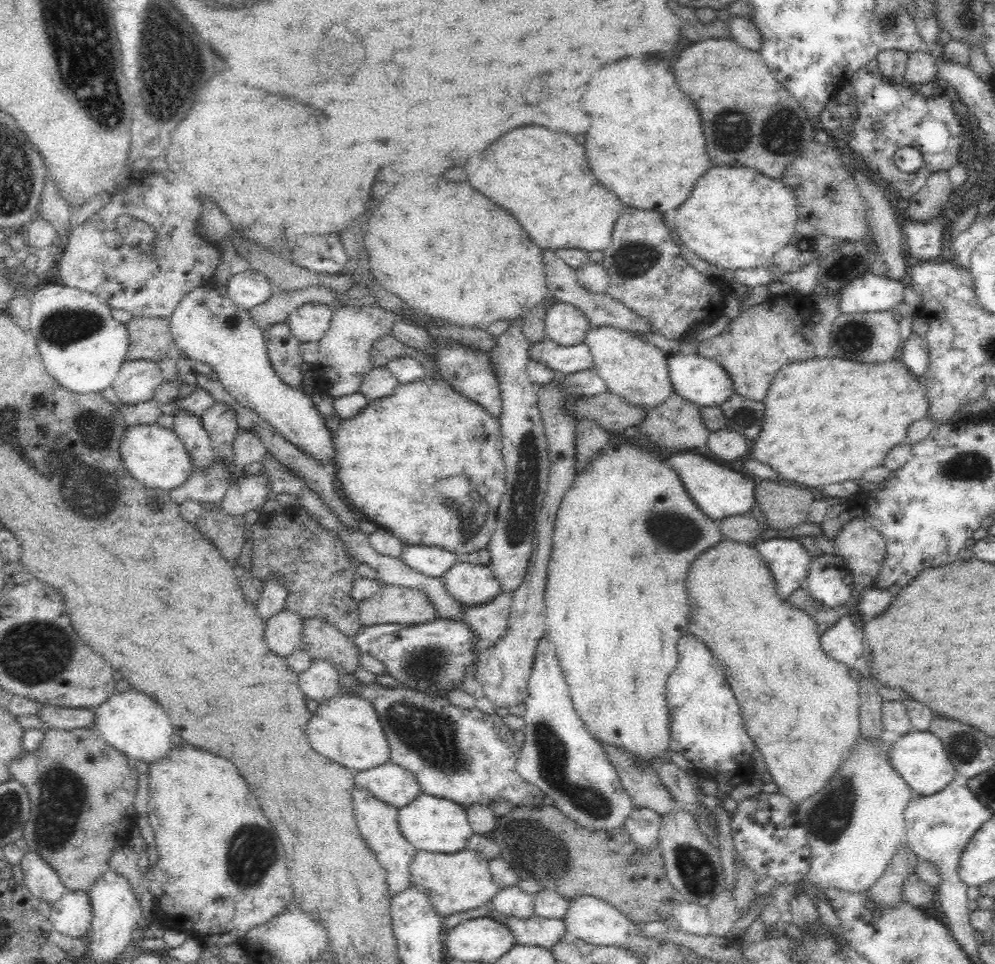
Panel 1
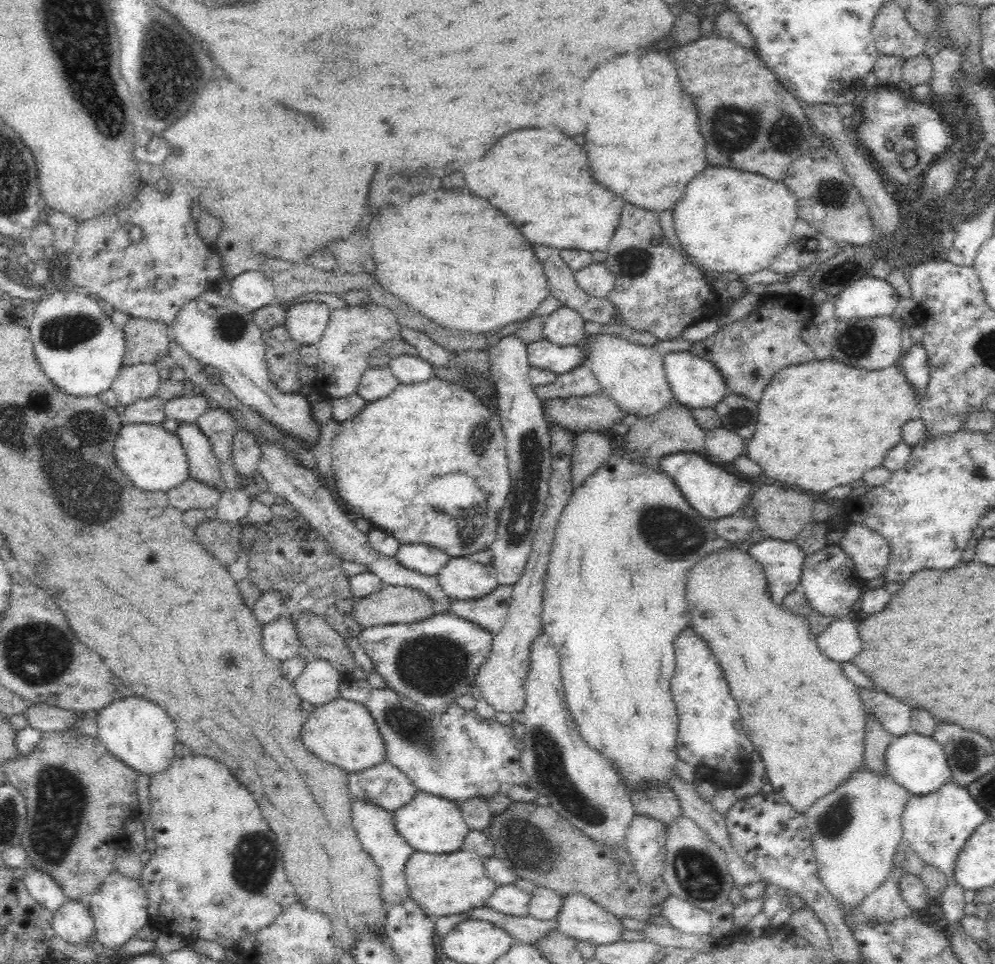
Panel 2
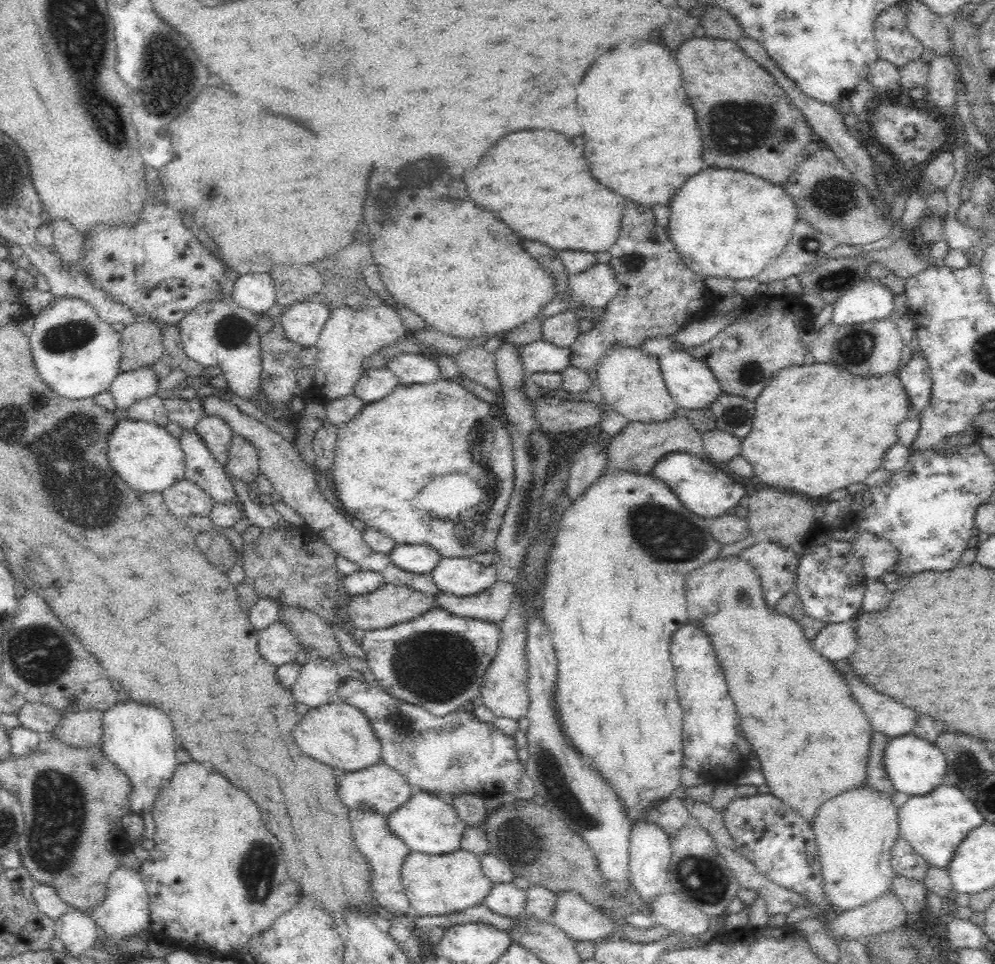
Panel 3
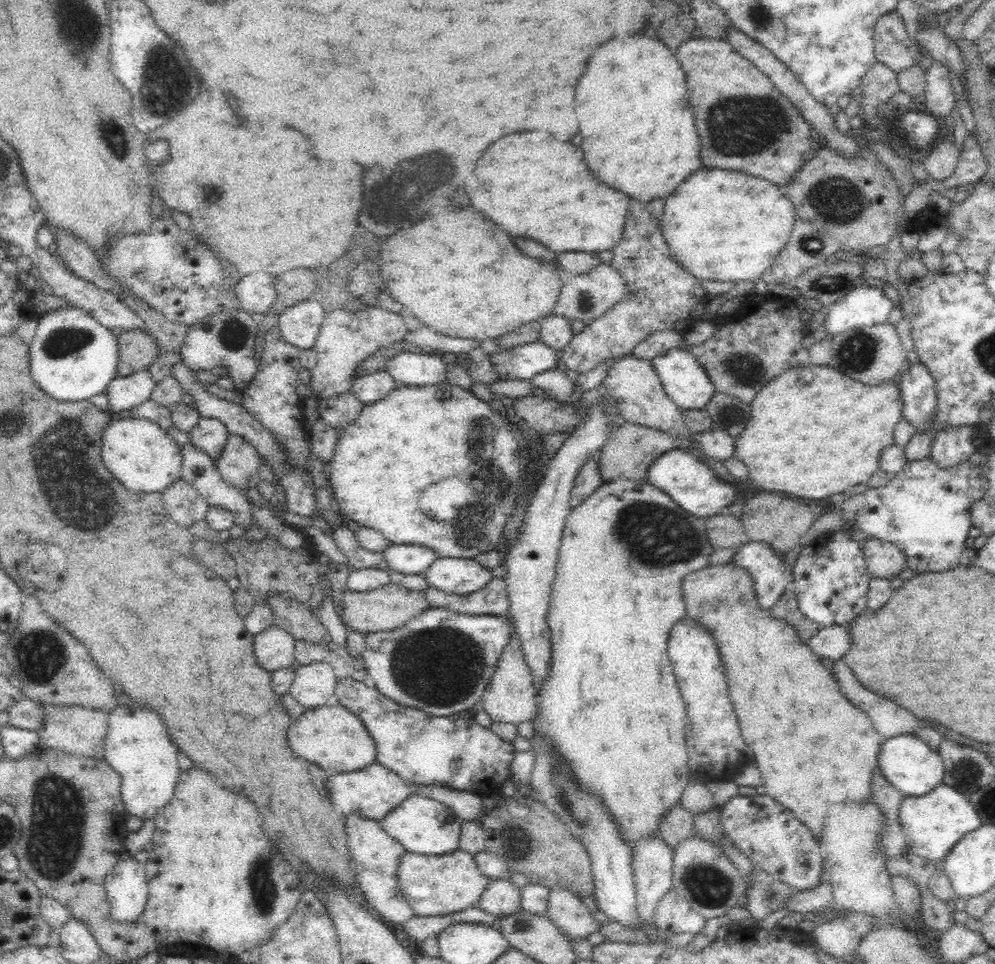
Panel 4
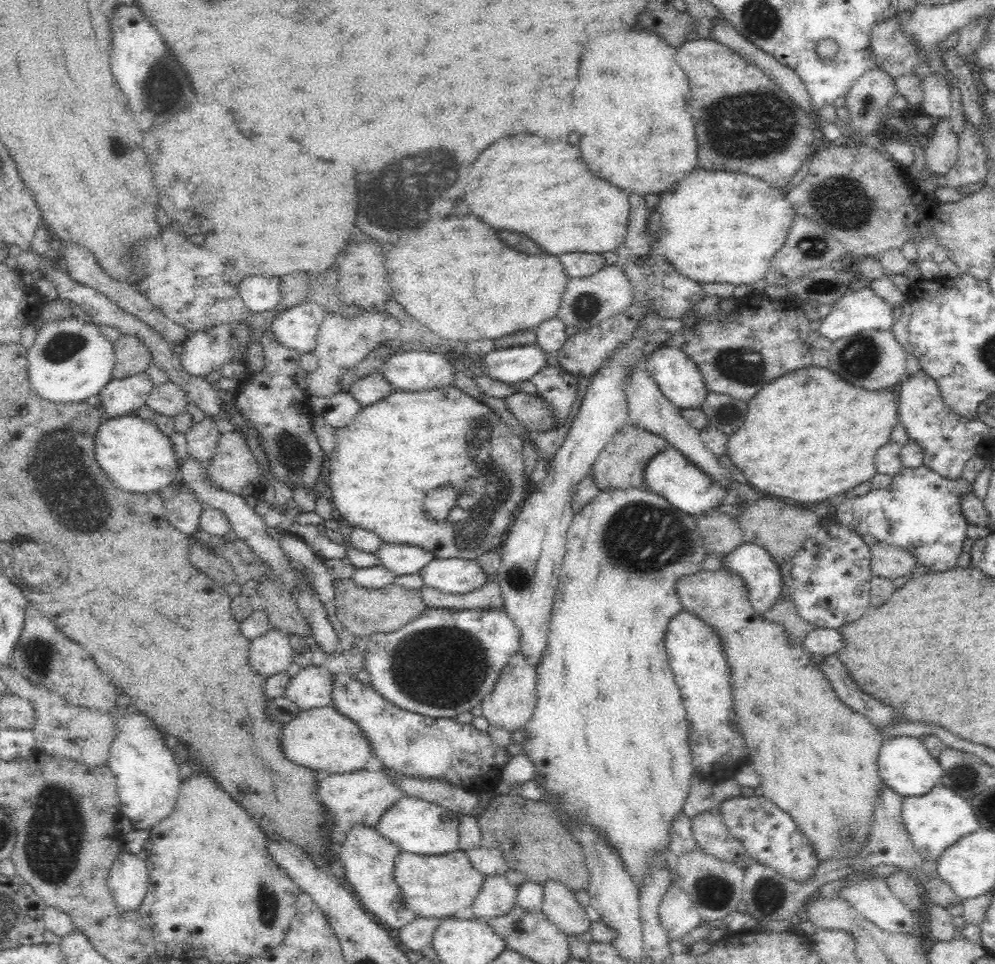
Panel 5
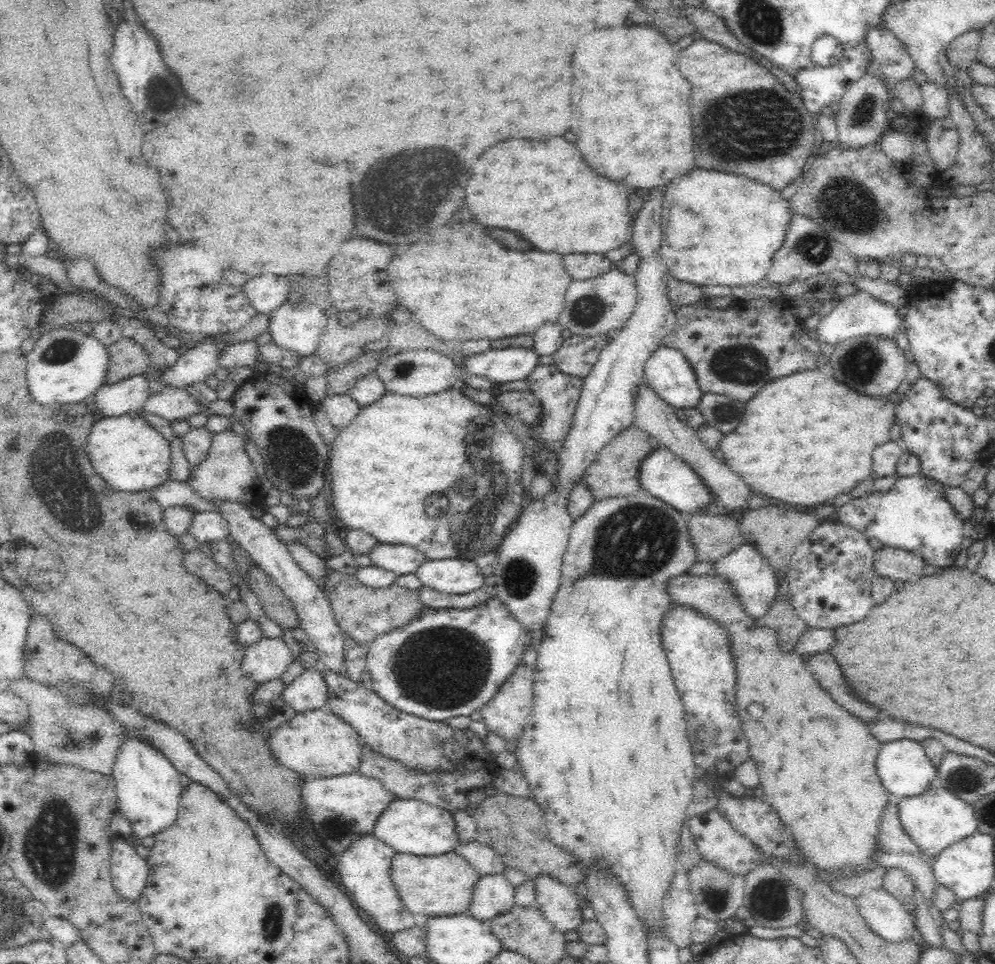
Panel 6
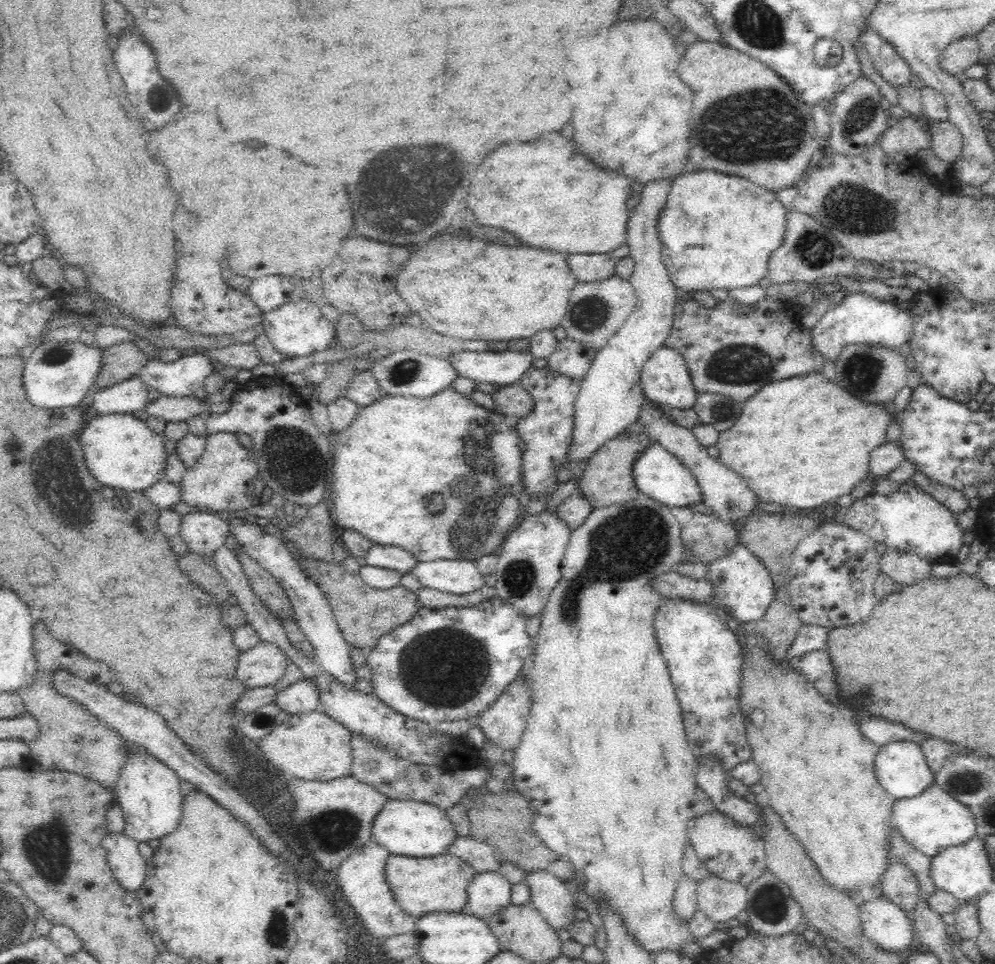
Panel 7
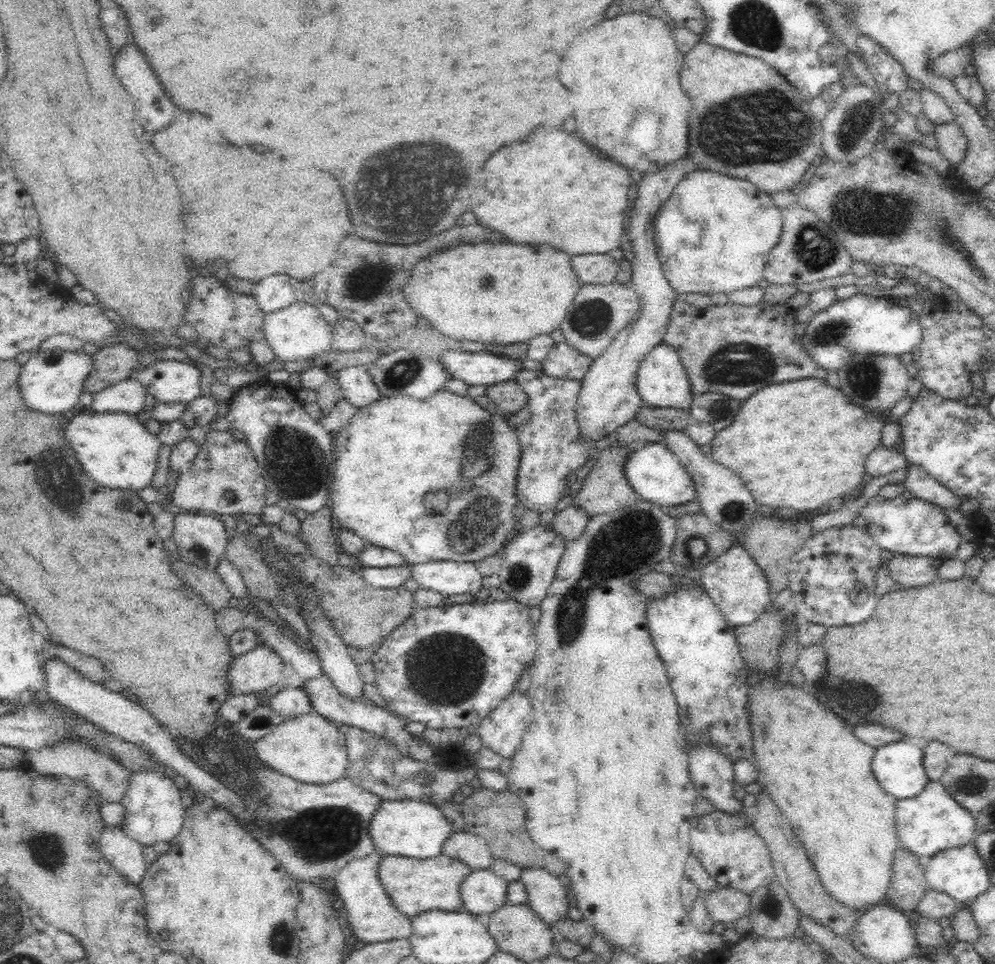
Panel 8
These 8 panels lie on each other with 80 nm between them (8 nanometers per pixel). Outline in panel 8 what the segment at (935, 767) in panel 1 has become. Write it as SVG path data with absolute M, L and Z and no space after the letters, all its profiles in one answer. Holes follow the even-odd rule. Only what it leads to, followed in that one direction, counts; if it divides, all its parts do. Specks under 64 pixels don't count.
M905 739L883 745L872 758L879 786L895 799L912 798L929 782L923 766L923 750Z

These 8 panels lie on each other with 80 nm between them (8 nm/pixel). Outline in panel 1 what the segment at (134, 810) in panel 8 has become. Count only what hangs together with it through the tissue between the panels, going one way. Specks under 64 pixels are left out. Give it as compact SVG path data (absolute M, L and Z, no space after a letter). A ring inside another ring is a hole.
M131 689L126 692L116 692L110 698L94 709L94 729L119 752L126 754L129 760L142 761L149 764L166 760L172 752L172 726L164 710L144 692Z

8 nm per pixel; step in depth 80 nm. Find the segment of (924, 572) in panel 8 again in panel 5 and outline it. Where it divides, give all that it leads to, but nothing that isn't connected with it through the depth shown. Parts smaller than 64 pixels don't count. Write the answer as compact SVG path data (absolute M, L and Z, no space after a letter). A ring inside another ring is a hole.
M878 541L871 550L871 573L874 577L886 577L890 580L910 576L920 566L915 556L902 547Z

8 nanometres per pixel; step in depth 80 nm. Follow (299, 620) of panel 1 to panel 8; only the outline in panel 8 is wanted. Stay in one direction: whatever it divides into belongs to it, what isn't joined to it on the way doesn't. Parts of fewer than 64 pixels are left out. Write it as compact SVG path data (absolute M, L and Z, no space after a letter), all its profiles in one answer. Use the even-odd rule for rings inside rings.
M268 645L256 647L237 656L229 664L226 681L231 695L262 693L280 684L283 676L283 660Z

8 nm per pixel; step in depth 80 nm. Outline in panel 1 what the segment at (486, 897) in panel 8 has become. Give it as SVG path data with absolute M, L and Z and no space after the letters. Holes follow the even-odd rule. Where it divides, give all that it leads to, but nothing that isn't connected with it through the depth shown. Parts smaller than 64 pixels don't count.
M518 885L499 888L489 904L500 914L514 918L528 918L534 915L533 895L524 892Z

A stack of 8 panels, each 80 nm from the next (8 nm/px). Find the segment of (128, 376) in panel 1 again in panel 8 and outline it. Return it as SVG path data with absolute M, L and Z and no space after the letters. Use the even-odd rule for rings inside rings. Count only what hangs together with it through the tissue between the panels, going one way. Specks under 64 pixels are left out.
M136 378L118 381L116 384L93 393L90 411L126 413L136 415L144 408L146 391Z

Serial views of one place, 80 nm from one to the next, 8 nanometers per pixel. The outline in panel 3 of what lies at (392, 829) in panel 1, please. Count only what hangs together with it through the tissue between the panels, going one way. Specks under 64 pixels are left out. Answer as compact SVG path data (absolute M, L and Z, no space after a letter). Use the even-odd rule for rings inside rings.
M352 809L348 811L348 819L352 824L352 836L354 844L360 850L360 854L366 856L366 861L370 863L370 887L372 887L372 897L376 904L390 911L393 916L411 916L412 908L404 885L400 879L400 868L406 856L411 852L402 840L399 840L394 833L390 832L386 824L387 815L380 815L370 811L370 809Z

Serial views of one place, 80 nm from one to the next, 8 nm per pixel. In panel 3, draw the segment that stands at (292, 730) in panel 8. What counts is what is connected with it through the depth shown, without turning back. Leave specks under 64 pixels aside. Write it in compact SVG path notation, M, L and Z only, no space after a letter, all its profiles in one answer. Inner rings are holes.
M326 704L317 708L309 708L306 716L292 732L298 748L326 764L340 768L342 773L357 772L378 763L382 745L371 728L366 716L350 704Z

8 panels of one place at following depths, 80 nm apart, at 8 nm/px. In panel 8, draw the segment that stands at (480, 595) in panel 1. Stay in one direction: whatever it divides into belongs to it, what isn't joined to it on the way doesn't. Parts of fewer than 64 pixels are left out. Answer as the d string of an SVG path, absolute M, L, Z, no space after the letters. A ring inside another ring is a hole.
M438 560L411 565L411 577L420 589L430 589L445 597L451 594L476 594L482 588L483 576L473 561Z

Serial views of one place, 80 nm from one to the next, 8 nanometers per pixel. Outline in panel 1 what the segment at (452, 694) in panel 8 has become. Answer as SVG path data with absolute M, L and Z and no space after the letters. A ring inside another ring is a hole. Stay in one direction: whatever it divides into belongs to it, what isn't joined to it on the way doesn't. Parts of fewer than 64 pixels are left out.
M434 618L422 624L403 625L398 623L362 625L360 630L352 637L358 645L361 654L369 654L382 661L386 667L386 674L398 681L398 687L416 690L428 697L446 697L445 694L452 689L461 688L461 682L466 674L467 666L475 666L478 658L477 636L475 632L461 620L452 618Z

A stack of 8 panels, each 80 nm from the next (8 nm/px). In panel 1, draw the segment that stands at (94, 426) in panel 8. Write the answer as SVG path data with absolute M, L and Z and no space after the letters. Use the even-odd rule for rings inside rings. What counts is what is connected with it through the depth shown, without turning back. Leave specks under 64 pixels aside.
M158 423L128 425L122 434L118 450L122 464L130 476L151 489L172 490L184 484L194 471L192 459L180 437L173 429L166 429Z

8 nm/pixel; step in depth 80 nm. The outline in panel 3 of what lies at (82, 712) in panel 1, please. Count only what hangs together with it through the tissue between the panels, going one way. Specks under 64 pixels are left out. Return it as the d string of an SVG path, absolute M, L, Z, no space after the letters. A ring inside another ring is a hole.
M30 701L22 704L14 715L18 718L19 726L38 734L48 734L54 731L63 718L61 711L55 710L46 704Z

